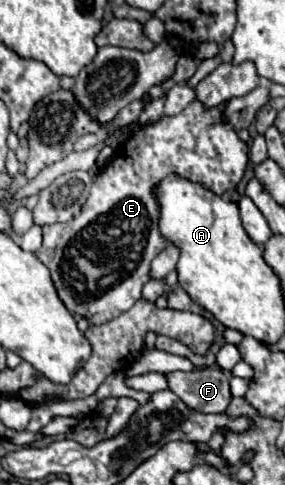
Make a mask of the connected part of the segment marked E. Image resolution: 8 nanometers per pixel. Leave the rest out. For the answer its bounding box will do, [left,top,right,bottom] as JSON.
[35,100,247,324]

